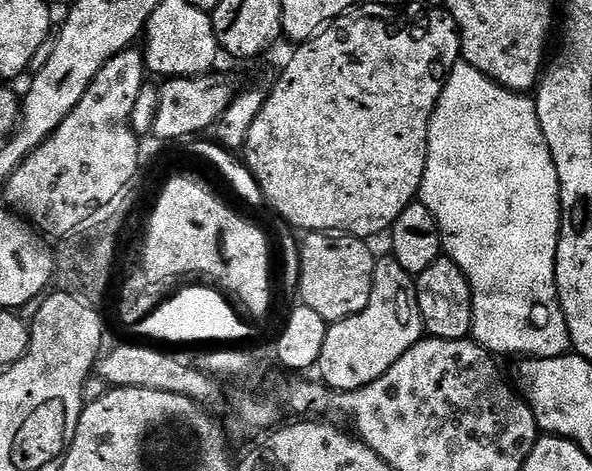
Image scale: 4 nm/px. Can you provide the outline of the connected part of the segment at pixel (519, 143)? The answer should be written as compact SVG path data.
M458 63L450 71L449 78L441 87L439 103L429 120L429 138L427 139L427 167L423 171L423 183L419 199L435 215L435 223L441 232L441 247L444 256L451 258L463 271L473 296L473 331L472 340L483 346L488 353L516 359L532 359L534 357L563 357L570 352L569 332L561 304L557 298L555 283L555 259L557 244L561 234L561 196L559 195L559 175L555 171L555 163L551 159L551 151L547 147L547 139L543 139L543 127L539 127L537 103L532 96L515 93L505 89L497 81L491 80L483 71L464 63Z

